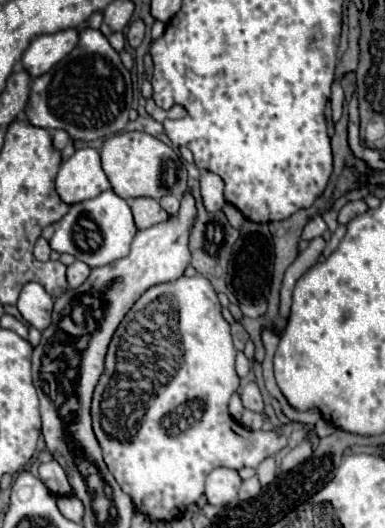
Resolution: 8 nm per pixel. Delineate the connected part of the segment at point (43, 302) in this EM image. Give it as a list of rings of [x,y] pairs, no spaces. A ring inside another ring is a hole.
[[[27,283],[19,295],[17,309],[31,327],[43,331],[45,327],[49,327],[53,297],[39,283]]]

